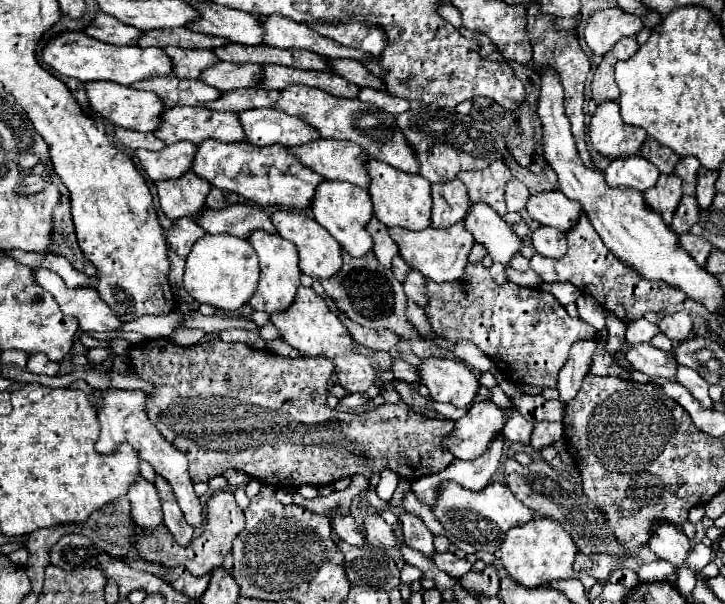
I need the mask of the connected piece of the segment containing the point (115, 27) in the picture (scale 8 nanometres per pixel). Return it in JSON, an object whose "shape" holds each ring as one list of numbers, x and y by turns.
{"shape":[[97,10,97,16,91,20,91,24,85,28,85,32,101,42,115,44,115,46,133,46,137,44,137,38,141,32,133,26,125,26,121,20,111,18,109,14]]}

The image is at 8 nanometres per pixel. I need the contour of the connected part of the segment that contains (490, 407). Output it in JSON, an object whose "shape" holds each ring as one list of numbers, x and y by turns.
{"shape":[[493,402,475,404,461,420,455,422,455,428,449,438,445,438,443,448,459,460,475,460,489,446,493,434,497,436,503,430,503,412]]}

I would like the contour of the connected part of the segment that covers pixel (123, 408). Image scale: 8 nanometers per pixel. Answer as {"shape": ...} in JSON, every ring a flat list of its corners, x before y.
{"shape":[[105,388,105,390,93,390,91,394,95,400,91,402,93,408,97,410,97,420,99,420,99,426,101,426,101,432,99,432,99,440,95,444,95,448,101,452,101,454,111,454,113,448,121,442,129,442,139,458,147,460,153,470,157,474,161,474,171,486,173,486,173,492,175,492,175,498,187,518,187,522,197,528,201,526,203,522,203,510,201,510,201,504,197,500,197,494,193,490,193,482,189,478,189,472,187,472,187,456,185,452,181,452,177,446,173,446,171,442,167,442,161,432,149,422,149,416,145,412,145,406,147,406,147,398,145,398,145,392,141,390,117,390,117,388]]}

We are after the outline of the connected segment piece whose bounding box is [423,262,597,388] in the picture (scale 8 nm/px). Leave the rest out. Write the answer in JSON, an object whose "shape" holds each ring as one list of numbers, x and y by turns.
{"shape":[[469,262,465,266,463,278,459,278,457,282,435,284,435,282,429,282,429,278,425,278,425,282,427,282,427,300,429,302,423,310,431,322,431,328,447,340,457,342,459,338,463,338,463,340,473,342,489,358,493,358,497,368,501,370,501,374,515,384,537,384,541,388,557,386,557,374,559,374,561,366,567,362,571,344,577,340,595,340,597,338,597,330,593,326,589,326,587,322,583,322,581,318,571,318,553,294,537,290,537,288,523,288,513,282,499,286,491,278,491,274,483,266,483,262,475,262,475,264]]}

